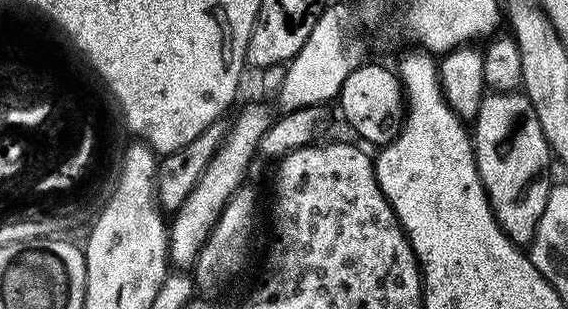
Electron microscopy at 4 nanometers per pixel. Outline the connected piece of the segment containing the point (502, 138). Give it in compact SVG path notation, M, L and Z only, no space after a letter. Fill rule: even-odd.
M518 91L485 94L472 121L472 144L477 171L493 213L506 217L514 229L536 231L552 188L551 181L541 177L552 154L526 95Z

